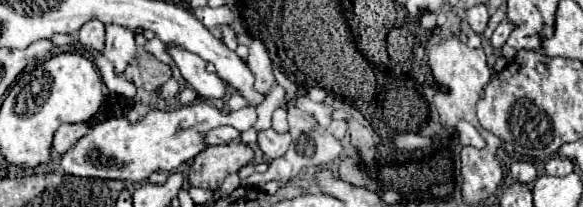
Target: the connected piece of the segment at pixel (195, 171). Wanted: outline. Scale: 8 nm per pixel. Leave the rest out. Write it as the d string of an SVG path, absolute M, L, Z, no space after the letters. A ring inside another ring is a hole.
M244 143L206 147L190 165L188 181L194 187L216 191L230 173L238 173L256 157L254 149Z

